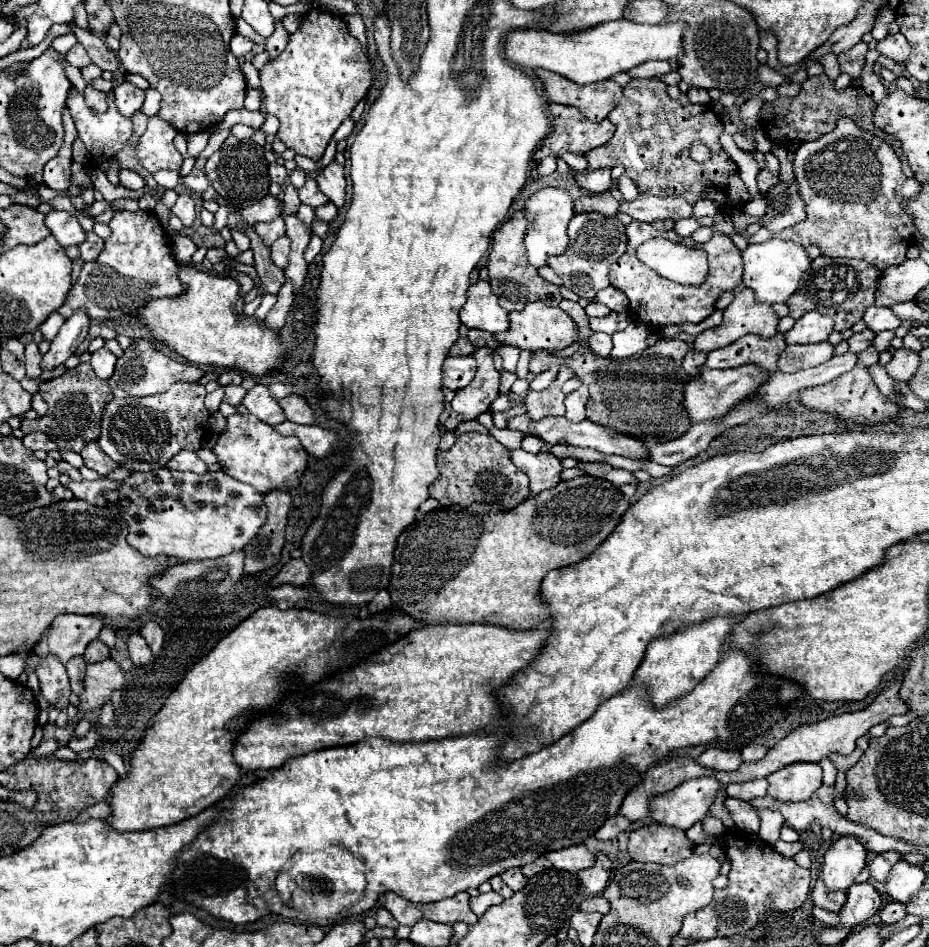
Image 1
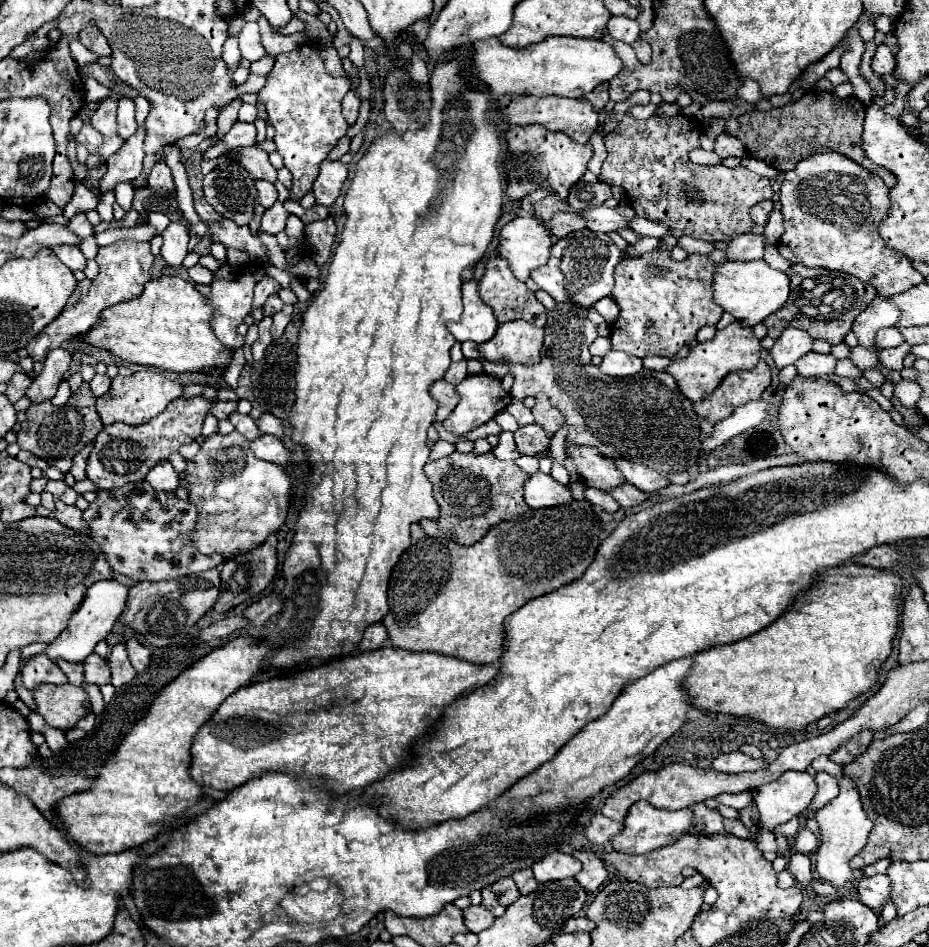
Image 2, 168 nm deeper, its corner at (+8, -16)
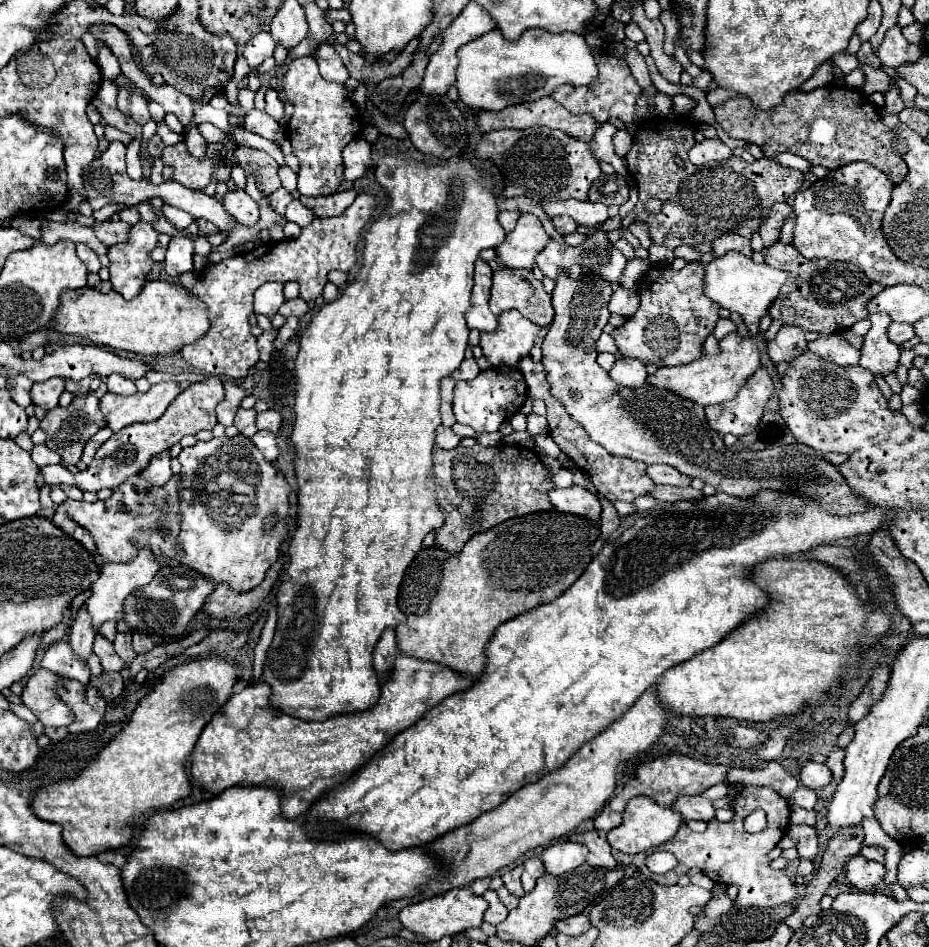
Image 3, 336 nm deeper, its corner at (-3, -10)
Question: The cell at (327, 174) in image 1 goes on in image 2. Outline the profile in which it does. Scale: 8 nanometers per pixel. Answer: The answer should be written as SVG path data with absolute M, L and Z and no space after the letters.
M324 160L320 164L320 176L314 182L316 202L324 206L332 206L338 198L344 182L348 178L348 164L340 160Z

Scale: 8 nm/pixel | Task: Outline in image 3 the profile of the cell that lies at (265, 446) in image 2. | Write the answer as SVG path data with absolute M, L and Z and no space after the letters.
M259 430L259 432L251 438L251 442L261 450L261 454L263 454L269 462L277 460L277 456L279 456L279 448L277 448L277 434L275 434L275 432Z

